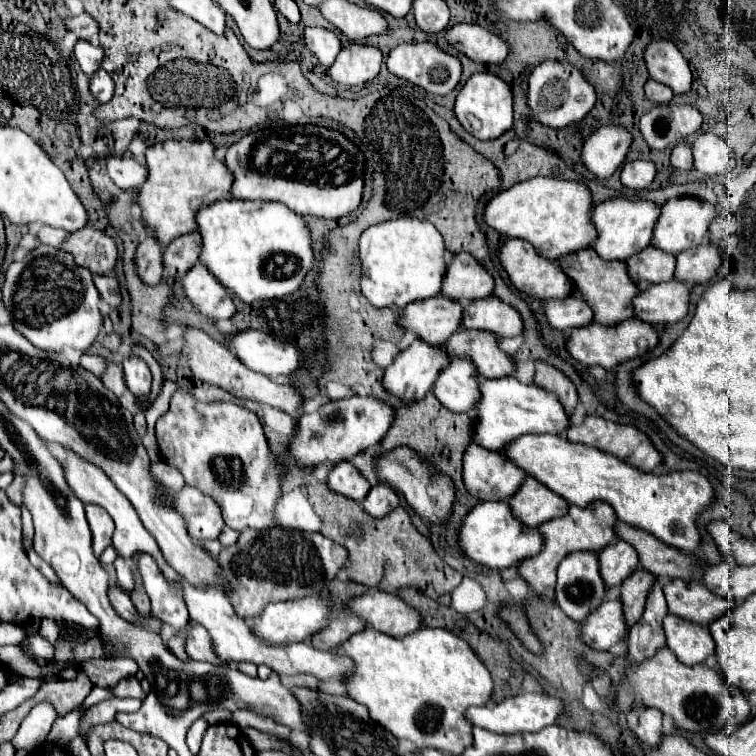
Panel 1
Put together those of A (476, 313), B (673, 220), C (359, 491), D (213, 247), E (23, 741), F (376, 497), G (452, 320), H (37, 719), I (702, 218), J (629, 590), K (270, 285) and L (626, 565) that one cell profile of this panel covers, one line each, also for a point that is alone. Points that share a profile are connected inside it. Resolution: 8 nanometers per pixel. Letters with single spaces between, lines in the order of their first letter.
A
B I
C
D K
E H
F
G
J
L

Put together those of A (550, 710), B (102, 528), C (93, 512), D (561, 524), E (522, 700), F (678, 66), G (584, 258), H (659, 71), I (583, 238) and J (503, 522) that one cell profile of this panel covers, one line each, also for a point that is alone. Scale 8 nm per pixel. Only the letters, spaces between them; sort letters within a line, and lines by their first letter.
A E
B C
D
F H
G
I
J

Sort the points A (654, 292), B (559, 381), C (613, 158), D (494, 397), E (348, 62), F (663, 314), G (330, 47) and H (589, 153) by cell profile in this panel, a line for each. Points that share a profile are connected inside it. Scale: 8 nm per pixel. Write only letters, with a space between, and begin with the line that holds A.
A F
B
C H
D
E
G

